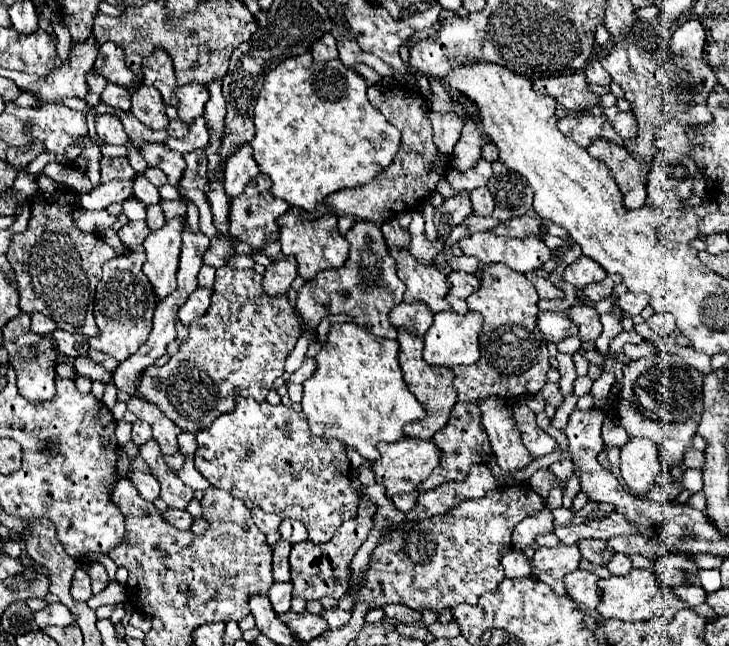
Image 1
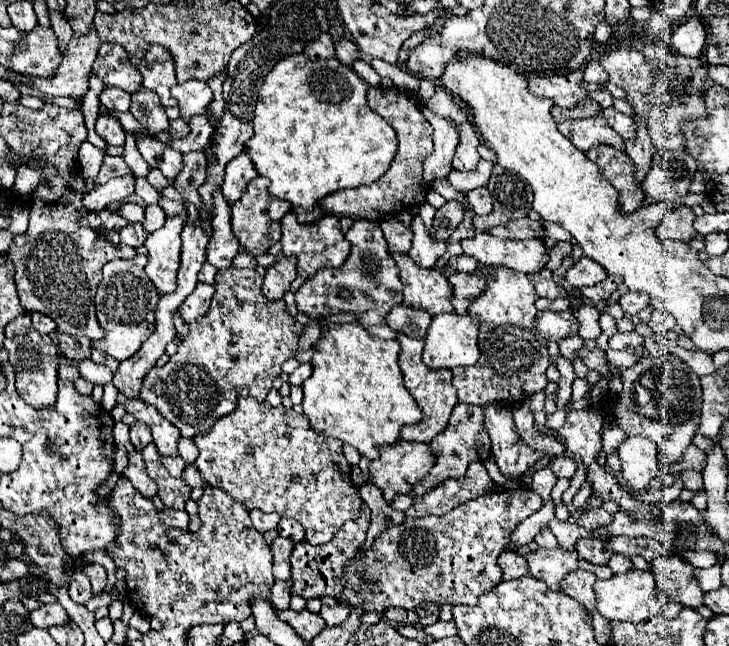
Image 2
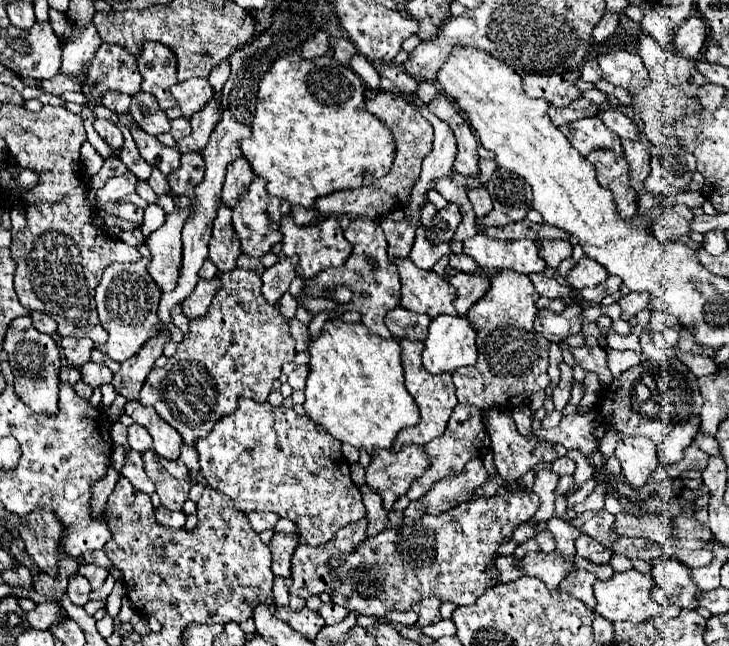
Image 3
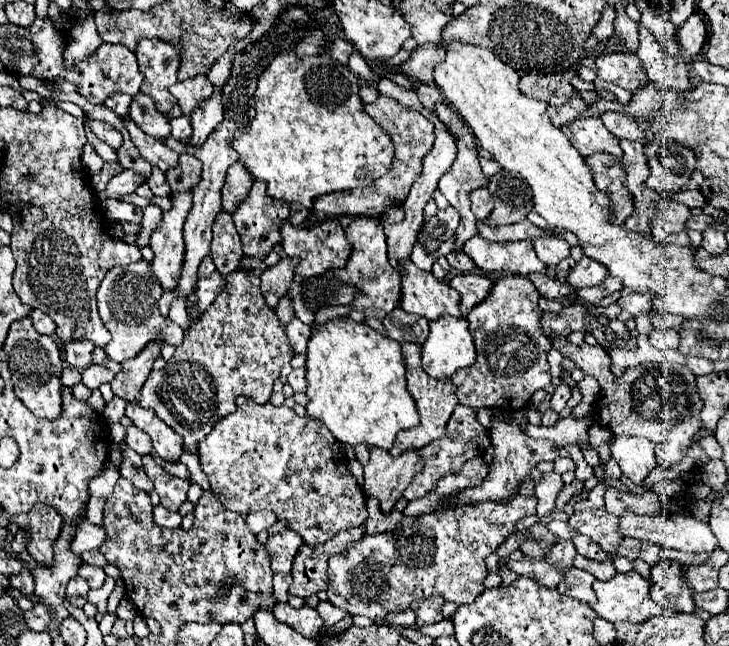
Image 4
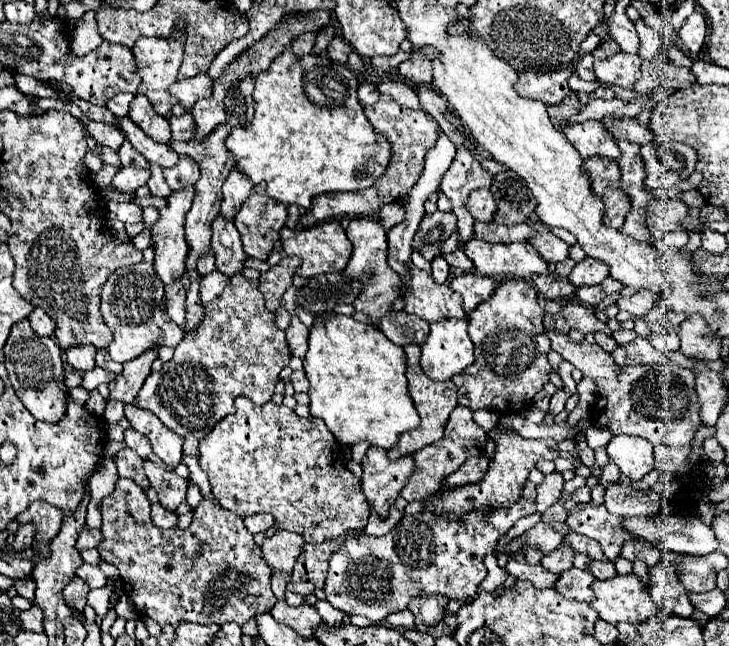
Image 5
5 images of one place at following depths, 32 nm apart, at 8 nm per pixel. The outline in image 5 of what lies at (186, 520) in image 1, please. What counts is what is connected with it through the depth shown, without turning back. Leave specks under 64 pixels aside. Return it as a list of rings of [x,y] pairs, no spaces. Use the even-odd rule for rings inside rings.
[[[152,504],[152,522],[156,526],[160,526],[160,528],[176,528],[178,514],[176,512],[168,512],[160,504]]]

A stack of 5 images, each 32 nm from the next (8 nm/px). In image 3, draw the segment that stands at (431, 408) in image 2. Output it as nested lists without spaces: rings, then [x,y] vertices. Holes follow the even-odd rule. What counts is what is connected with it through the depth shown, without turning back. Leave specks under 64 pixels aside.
[[[400,338],[400,346],[402,346],[402,368],[404,368],[404,378],[406,378],[406,388],[408,392],[414,396],[418,408],[420,408],[420,414],[422,414],[422,420],[420,424],[416,426],[410,426],[410,428],[402,428],[396,436],[396,444],[392,446],[394,450],[404,446],[404,444],[428,444],[432,438],[436,436],[442,436],[444,430],[446,430],[446,424],[448,424],[448,418],[454,410],[454,406],[458,404],[456,400],[456,388],[452,384],[452,376],[448,372],[442,372],[442,374],[430,374],[426,372],[426,368],[422,366],[422,360],[420,360],[420,354],[422,354],[422,348],[424,344],[418,342],[418,340],[404,340]]]

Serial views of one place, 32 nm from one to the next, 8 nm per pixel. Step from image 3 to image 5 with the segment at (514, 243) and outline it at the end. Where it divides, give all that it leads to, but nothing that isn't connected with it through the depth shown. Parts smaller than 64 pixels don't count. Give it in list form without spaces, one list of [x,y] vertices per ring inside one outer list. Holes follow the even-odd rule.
[[[468,240],[464,252],[474,262],[474,268],[484,276],[530,278],[532,274],[546,274],[548,264],[540,260],[530,242],[490,244],[484,240]]]

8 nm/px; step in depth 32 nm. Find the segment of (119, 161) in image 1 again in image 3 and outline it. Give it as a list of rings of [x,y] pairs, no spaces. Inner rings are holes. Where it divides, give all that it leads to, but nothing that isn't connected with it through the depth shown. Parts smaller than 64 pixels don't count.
[[[110,156],[110,158],[104,160],[104,166],[102,166],[98,174],[91,178],[92,188],[103,188],[104,184],[106,184],[110,178],[122,176],[122,174],[126,174],[126,172],[128,172],[126,164],[124,164],[118,156]]]

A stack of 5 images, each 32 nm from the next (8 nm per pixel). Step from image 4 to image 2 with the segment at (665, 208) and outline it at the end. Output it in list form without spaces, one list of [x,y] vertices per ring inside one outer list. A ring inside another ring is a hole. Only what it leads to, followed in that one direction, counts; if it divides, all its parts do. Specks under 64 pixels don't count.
[[[680,206],[680,210],[668,212],[664,216],[664,220],[660,222],[660,226],[656,230],[656,236],[658,236],[658,240],[690,242],[694,238],[694,234],[696,234],[694,220],[696,220],[696,214],[690,208]]]

